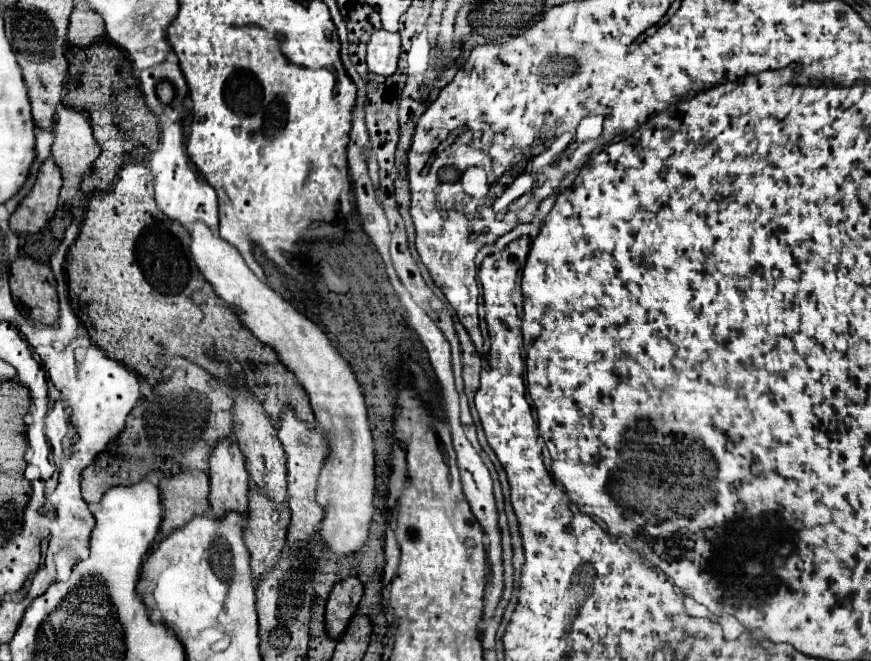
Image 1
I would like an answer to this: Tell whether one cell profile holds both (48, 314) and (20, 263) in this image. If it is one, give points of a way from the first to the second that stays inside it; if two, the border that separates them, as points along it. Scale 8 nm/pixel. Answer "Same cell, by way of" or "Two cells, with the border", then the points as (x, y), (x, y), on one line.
Same cell, by way of (48, 310), (32, 297)

